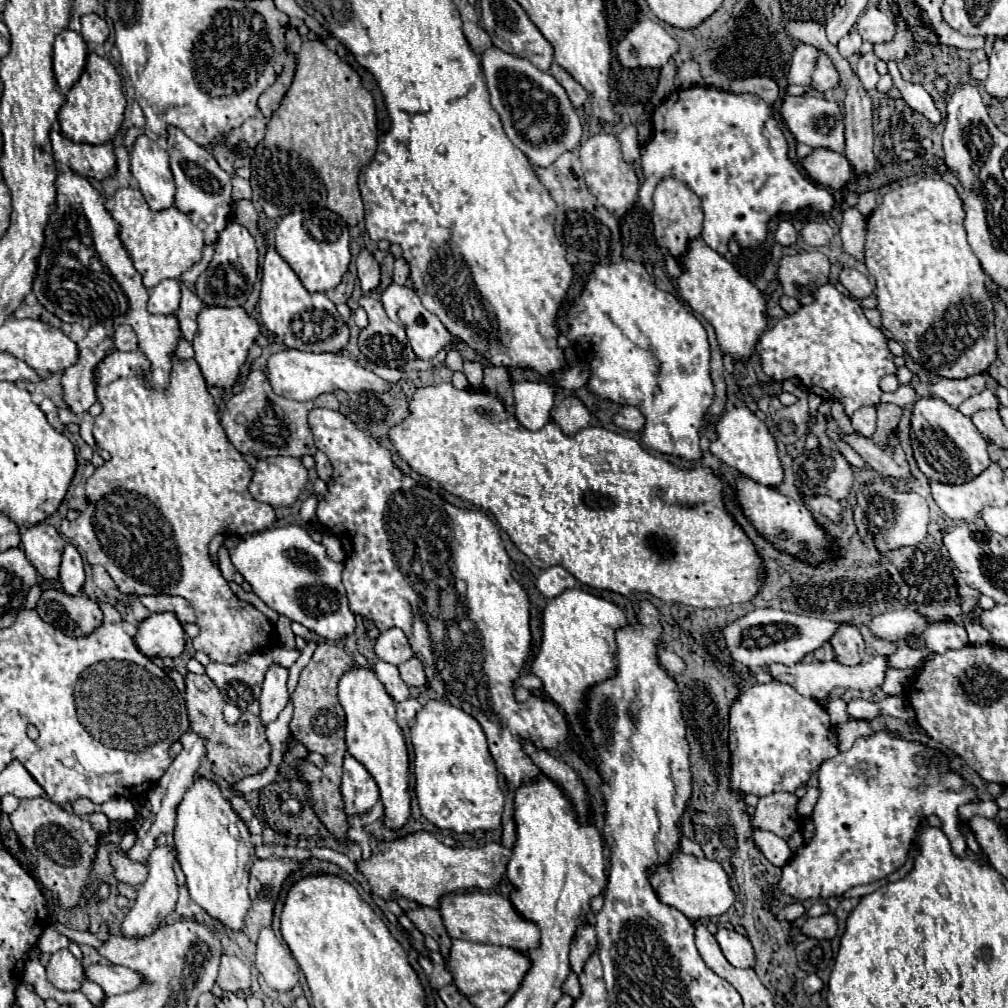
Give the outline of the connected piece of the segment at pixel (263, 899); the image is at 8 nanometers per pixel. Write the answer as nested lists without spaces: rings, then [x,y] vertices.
[[[256,859],[250,869],[250,899],[252,907],[246,915],[246,935],[256,943],[262,927],[268,927],[274,917],[274,905],[280,897],[284,881],[302,867],[302,863],[282,859]]]

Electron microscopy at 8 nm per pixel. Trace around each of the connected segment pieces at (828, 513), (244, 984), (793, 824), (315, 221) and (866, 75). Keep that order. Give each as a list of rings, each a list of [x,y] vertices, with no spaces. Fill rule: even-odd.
[[[804,497],[804,499],[806,499],[806,505],[810,507],[810,511],[820,513],[820,515],[828,517],[834,523],[840,523],[842,521],[842,511],[844,509],[842,509],[842,505],[838,501],[830,499],[830,497],[812,497],[812,499]]]
[[[222,955],[216,983],[224,991],[232,991],[232,993],[250,989],[252,987],[250,967],[244,961],[240,961],[238,957],[234,957],[234,955]]]
[[[772,793],[760,797],[756,813],[752,817],[752,825],[764,831],[772,831],[774,835],[788,841],[792,833],[798,831],[800,815],[796,807],[798,807],[798,797],[794,793]]]
[[[328,209],[290,213],[274,229],[274,245],[278,255],[292,267],[310,293],[334,289],[342,281],[342,275],[348,271],[350,263],[348,243],[348,225],[340,215]]]
[[[870,51],[870,53],[866,53],[866,55],[860,57],[858,77],[860,77],[860,81],[864,83],[864,89],[866,89],[866,91],[874,89],[876,83],[878,83],[878,79],[880,79],[880,75],[878,75],[878,71],[876,71],[876,61],[878,61],[878,57],[874,55],[874,51]]]

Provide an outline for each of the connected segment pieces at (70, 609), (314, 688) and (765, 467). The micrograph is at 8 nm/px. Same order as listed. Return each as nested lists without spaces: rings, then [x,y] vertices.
[[[44,591],[38,605],[38,615],[42,621],[60,629],[68,637],[86,637],[100,627],[104,619],[98,603],[86,595],[70,597],[64,591]]]
[[[320,643],[310,663],[302,669],[298,687],[292,695],[294,715],[290,721],[290,733],[294,741],[302,743],[308,751],[322,753],[328,759],[328,763],[334,763],[334,765],[342,765],[342,759],[346,753],[344,709],[338,701],[338,681],[352,667],[354,667],[354,661],[350,655],[346,655],[344,649],[336,645]]]
[[[746,407],[726,409],[716,425],[716,433],[718,433],[718,439],[710,445],[712,455],[716,455],[726,465],[738,469],[742,475],[758,481],[760,485],[776,487],[782,483],[784,469],[782,469],[782,463],[778,457],[776,441],[774,441],[772,433],[768,431],[766,423],[760,421],[750,409],[746,409]]]

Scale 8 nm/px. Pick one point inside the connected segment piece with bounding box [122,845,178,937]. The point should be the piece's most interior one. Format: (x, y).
(156, 899)

